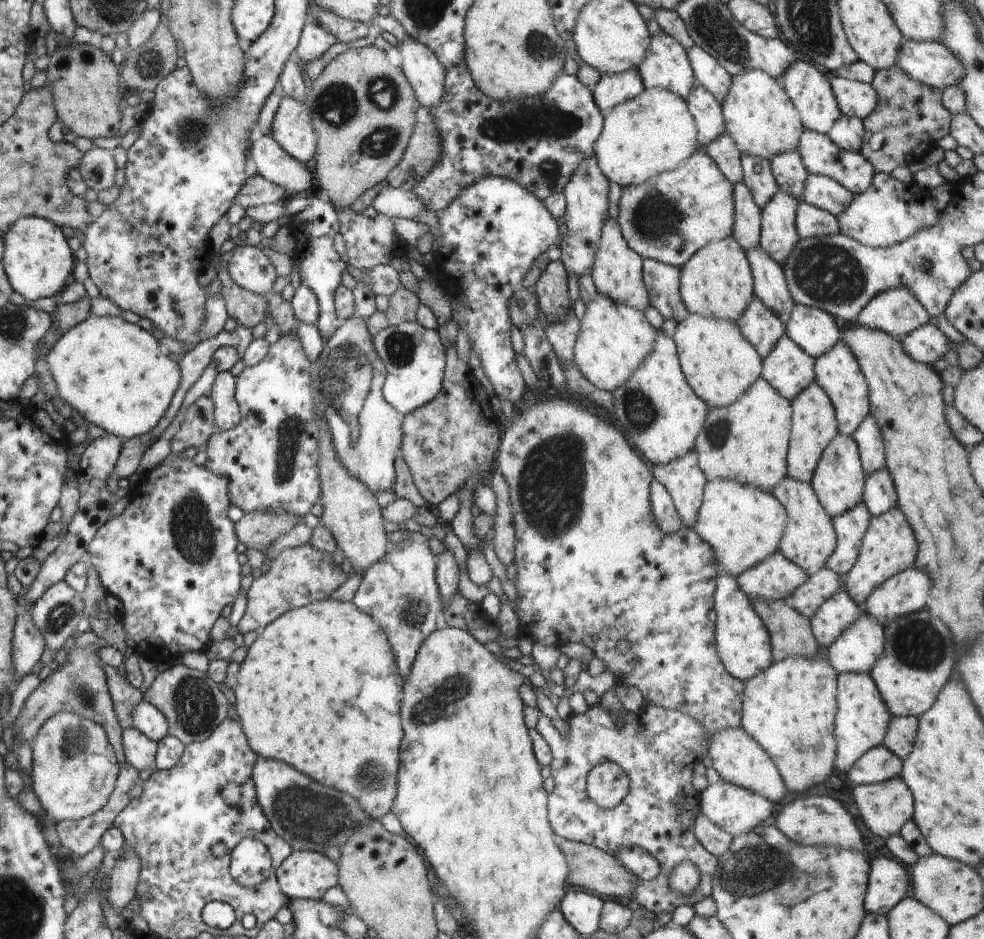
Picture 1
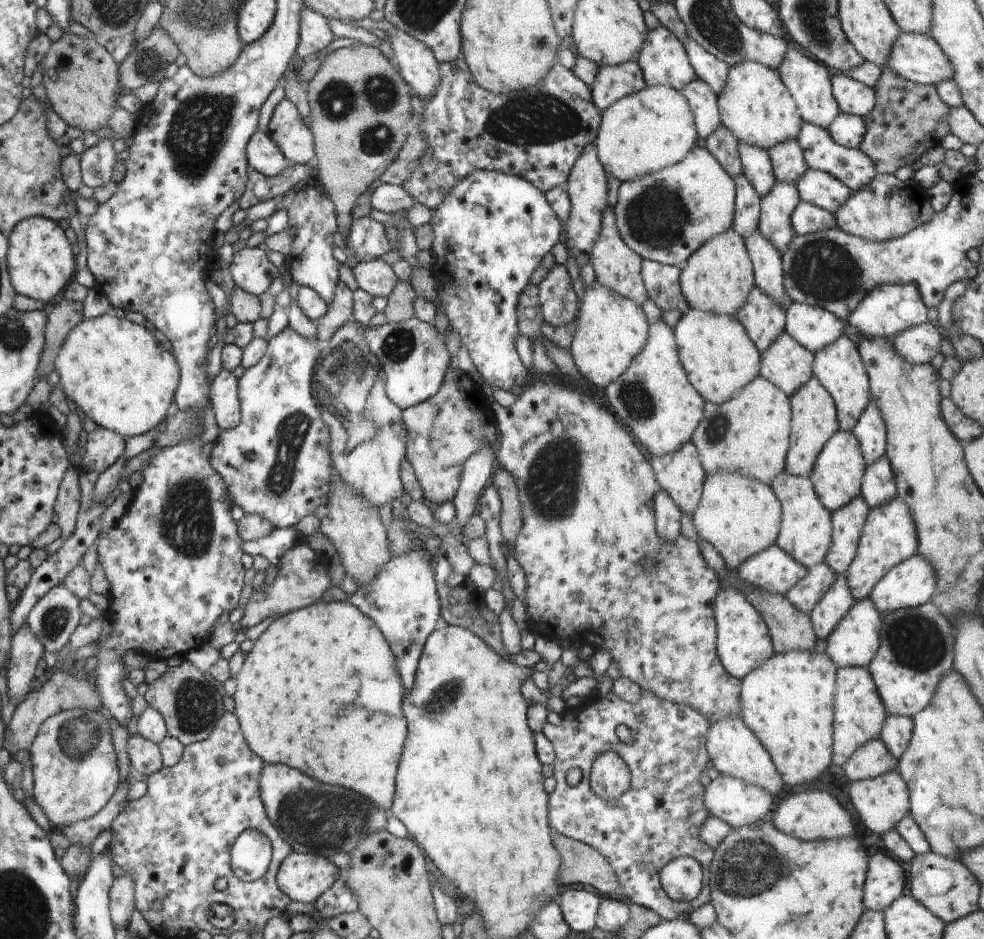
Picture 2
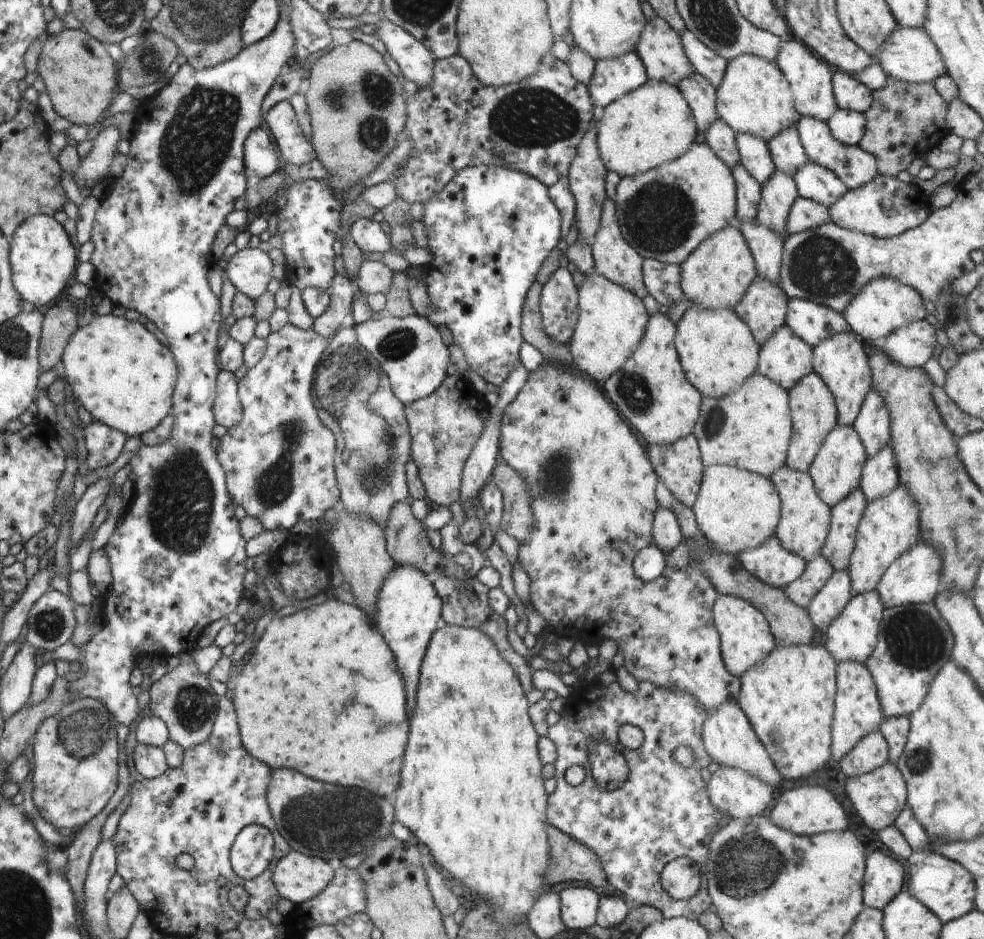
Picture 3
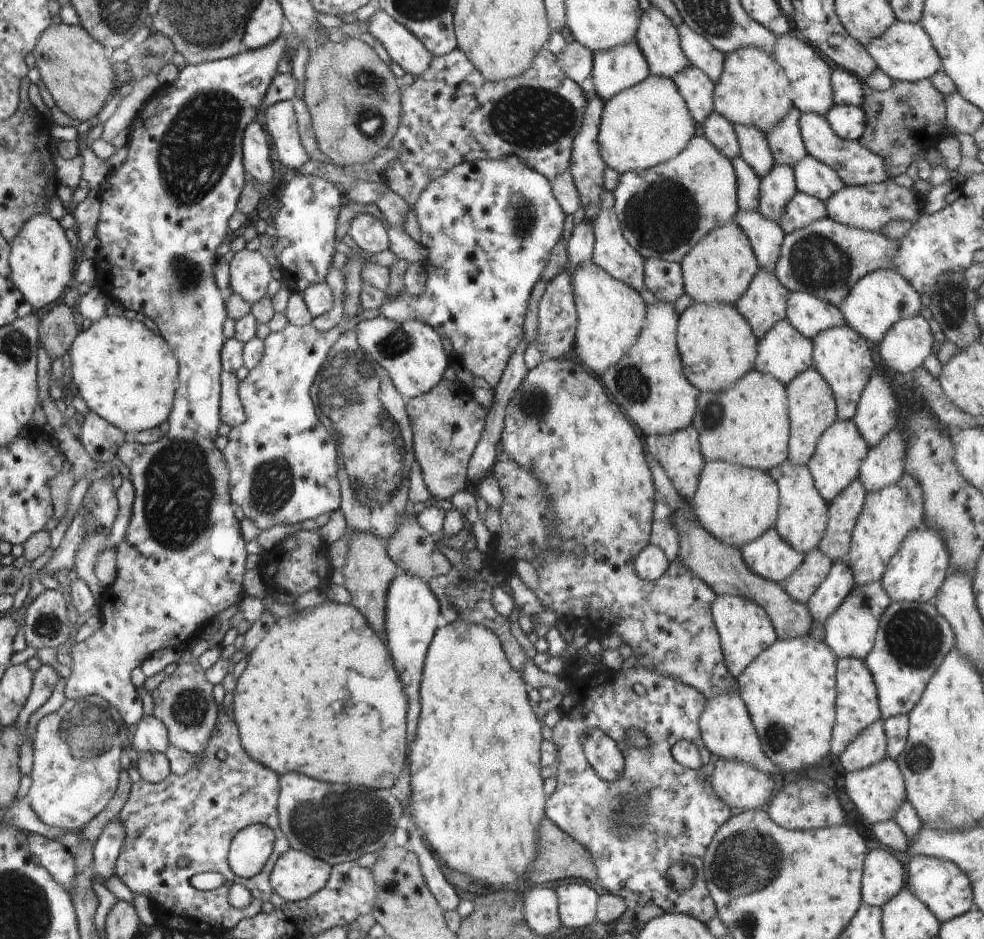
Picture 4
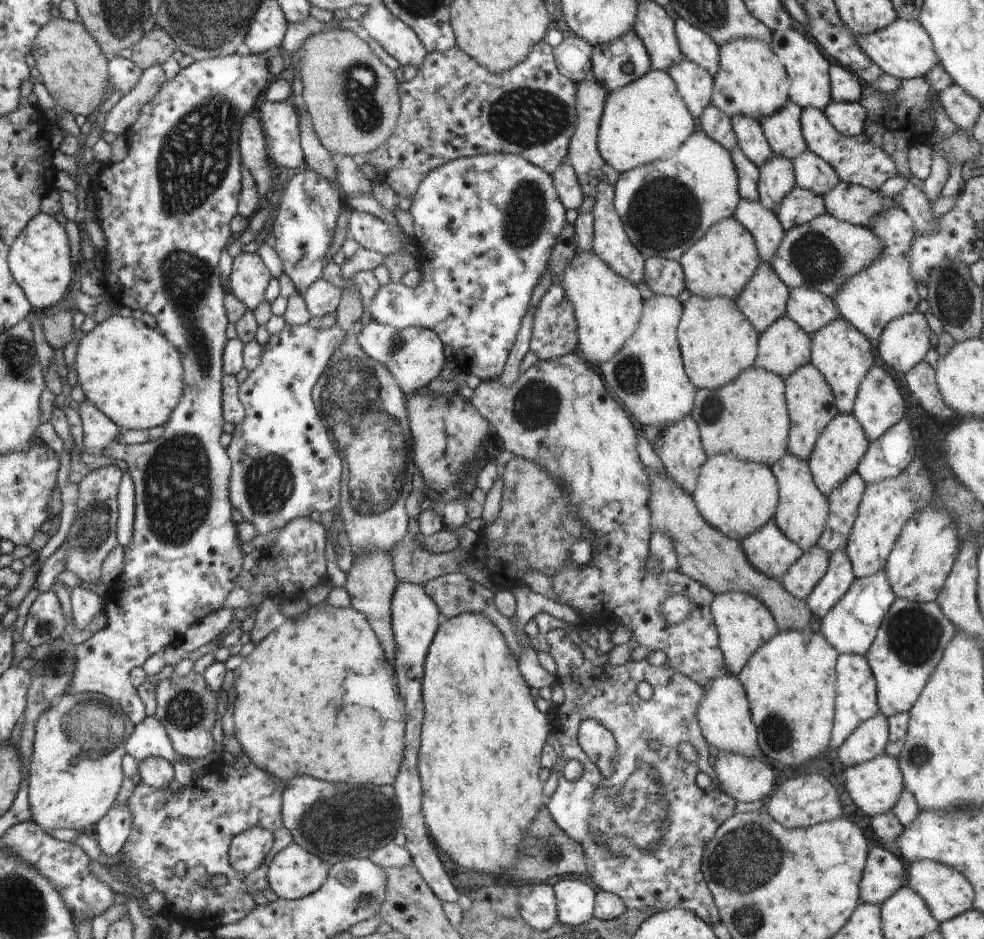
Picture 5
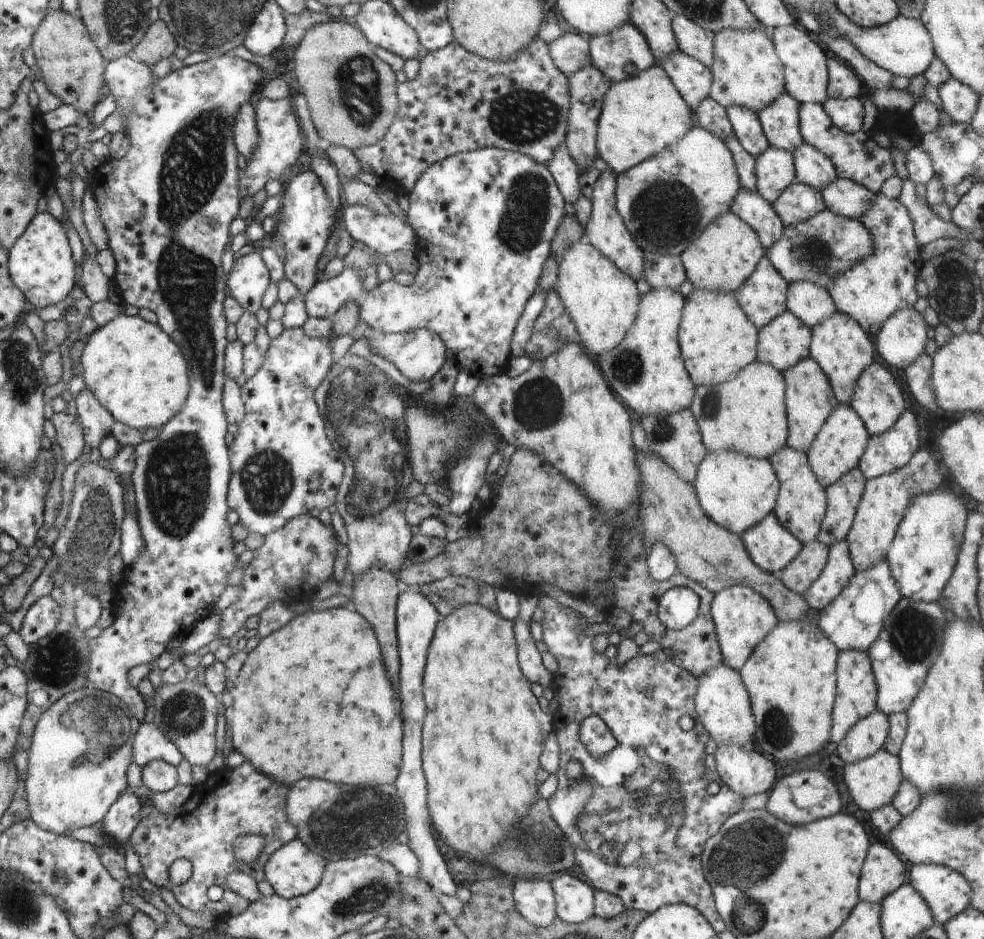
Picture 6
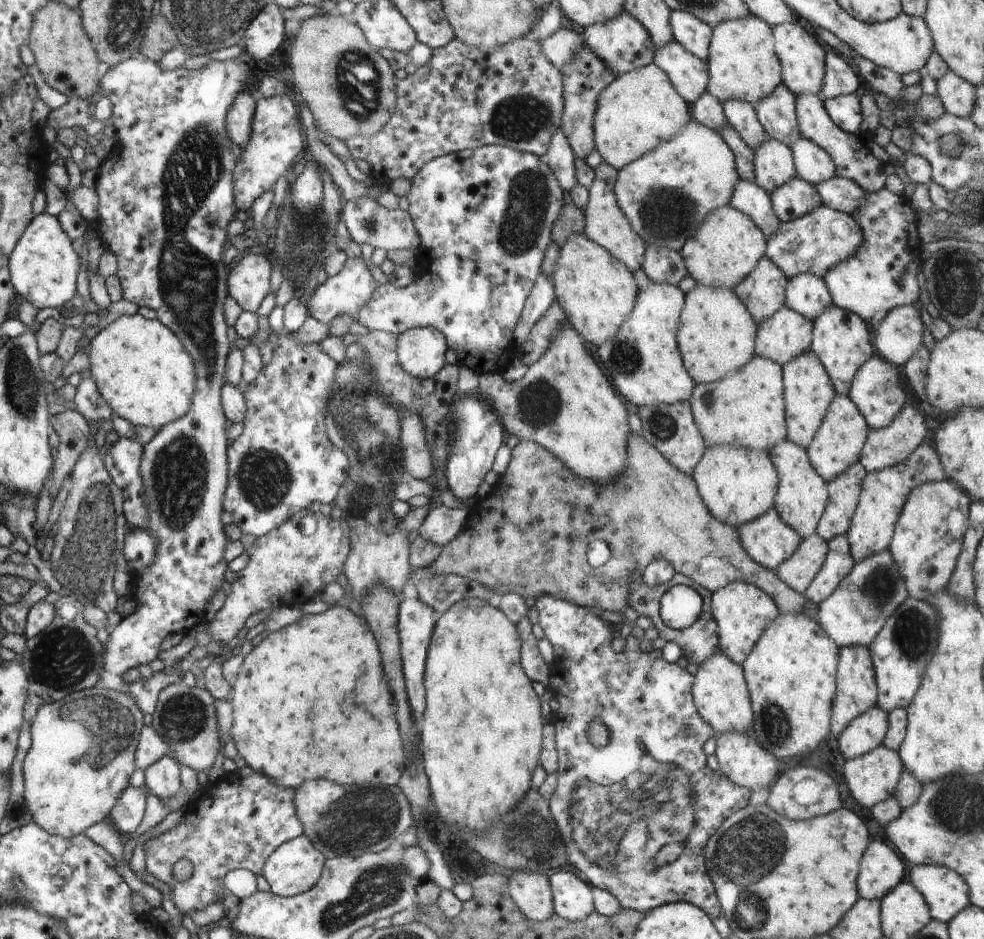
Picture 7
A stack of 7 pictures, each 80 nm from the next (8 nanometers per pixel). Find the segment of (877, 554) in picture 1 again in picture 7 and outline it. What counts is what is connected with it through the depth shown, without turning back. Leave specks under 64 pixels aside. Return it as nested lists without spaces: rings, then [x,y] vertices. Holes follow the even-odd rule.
[[[925,443],[913,450],[904,462],[866,473],[862,481],[859,501],[846,534],[853,561],[859,563],[884,549],[888,550],[896,521],[900,518],[900,513],[912,490],[921,484],[937,483],[946,478],[939,454]]]

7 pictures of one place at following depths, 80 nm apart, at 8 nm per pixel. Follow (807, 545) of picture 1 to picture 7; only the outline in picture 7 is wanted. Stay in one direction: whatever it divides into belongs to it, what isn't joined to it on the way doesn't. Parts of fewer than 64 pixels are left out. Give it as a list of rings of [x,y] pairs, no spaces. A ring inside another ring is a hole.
[[[786,438],[776,443],[768,453],[779,478],[773,509],[782,522],[792,527],[802,539],[816,534],[817,524],[826,510],[829,494],[827,483],[810,464],[807,449]]]

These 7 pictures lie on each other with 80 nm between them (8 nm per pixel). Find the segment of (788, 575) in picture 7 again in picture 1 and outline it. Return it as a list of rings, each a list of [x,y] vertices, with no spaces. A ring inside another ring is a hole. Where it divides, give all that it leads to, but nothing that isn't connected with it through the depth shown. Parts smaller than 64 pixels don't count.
[[[830,569],[808,577],[790,596],[788,602],[808,620],[826,602],[843,587],[843,578]]]

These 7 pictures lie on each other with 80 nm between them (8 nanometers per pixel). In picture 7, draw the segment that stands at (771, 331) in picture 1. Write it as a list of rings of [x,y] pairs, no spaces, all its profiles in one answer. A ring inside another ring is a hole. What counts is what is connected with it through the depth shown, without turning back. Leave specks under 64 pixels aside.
[[[764,256],[749,276],[736,285],[733,291],[746,306],[752,320],[760,324],[785,305],[787,284],[787,278],[780,268]]]

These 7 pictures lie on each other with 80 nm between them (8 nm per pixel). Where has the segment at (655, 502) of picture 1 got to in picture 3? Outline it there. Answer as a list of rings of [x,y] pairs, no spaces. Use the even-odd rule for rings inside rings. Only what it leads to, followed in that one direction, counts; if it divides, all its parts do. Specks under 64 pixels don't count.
[[[657,508],[652,524],[653,544],[665,554],[669,554],[683,539],[674,512],[668,508]]]

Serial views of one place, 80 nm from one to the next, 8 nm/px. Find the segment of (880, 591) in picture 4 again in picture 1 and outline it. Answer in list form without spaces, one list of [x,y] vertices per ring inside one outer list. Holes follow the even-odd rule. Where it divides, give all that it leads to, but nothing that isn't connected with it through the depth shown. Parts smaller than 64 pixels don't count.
[[[861,607],[856,622],[846,629],[828,649],[828,662],[837,674],[870,674],[884,650],[884,631]]]

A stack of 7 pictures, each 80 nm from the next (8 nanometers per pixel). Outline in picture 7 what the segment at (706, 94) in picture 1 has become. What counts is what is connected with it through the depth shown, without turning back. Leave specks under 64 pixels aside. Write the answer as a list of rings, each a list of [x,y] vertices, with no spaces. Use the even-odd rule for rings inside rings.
[[[672,42],[656,49],[653,63],[668,75],[676,92],[688,104],[696,102],[696,99],[707,90],[707,62],[689,53],[680,43]]]

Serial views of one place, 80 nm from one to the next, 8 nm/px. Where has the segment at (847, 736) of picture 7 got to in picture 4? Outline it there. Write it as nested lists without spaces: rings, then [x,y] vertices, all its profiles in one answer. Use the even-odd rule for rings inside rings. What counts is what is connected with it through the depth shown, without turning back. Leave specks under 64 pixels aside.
[[[876,720],[866,726],[838,757],[838,764],[846,772],[857,772],[878,764],[887,757],[887,737],[884,732],[884,720]]]

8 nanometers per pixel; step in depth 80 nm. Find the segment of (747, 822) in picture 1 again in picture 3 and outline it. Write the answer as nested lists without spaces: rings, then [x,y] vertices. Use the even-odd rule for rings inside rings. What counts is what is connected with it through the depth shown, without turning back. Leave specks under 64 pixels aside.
[[[720,767],[707,782],[710,802],[732,818],[753,818],[762,814],[775,798],[776,790],[768,782],[742,770]]]

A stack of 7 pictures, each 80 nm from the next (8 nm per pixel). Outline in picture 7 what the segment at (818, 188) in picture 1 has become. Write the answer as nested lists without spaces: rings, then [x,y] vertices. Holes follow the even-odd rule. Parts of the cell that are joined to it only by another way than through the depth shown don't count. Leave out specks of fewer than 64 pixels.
[[[801,137],[791,144],[798,178],[817,185],[836,176],[831,156],[811,140]]]

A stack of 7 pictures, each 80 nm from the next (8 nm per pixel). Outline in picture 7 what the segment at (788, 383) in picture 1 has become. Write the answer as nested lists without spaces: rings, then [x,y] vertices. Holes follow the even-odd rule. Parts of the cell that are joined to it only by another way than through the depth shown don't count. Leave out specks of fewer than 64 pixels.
[[[784,305],[768,320],[757,325],[754,352],[759,357],[777,362],[780,366],[810,350],[813,341],[813,323]]]

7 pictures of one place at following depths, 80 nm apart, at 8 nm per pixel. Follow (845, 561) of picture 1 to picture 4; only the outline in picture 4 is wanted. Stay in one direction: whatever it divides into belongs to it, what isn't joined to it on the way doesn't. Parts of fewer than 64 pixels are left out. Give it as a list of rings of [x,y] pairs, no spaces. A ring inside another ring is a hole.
[[[852,480],[840,494],[836,494],[835,498],[828,504],[828,525],[824,538],[820,540],[819,550],[830,558],[832,563],[838,560],[848,561],[848,552],[850,549],[851,535],[858,521],[858,516],[864,507],[864,500],[866,499],[866,492],[860,480]]]

